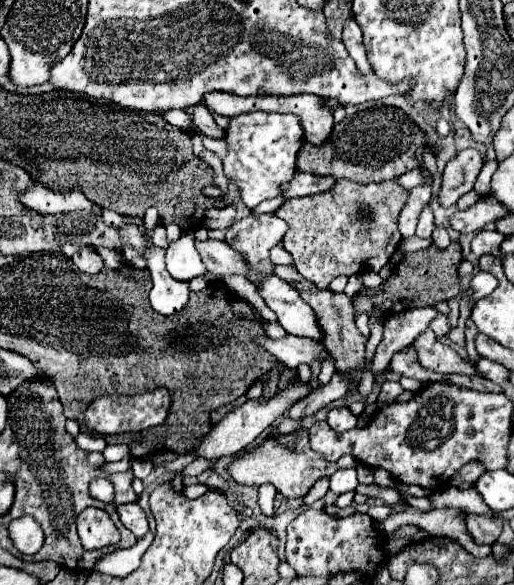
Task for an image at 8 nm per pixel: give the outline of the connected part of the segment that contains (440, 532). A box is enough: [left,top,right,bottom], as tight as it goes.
[410,509,490,558]

